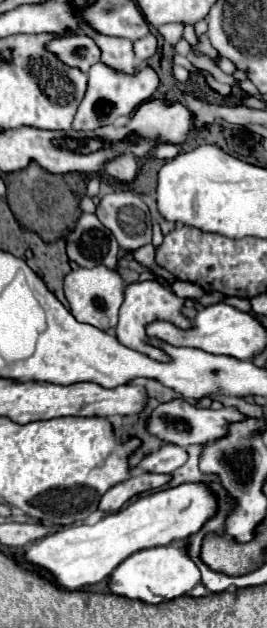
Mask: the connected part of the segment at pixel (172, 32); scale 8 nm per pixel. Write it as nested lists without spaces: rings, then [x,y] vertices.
[[[169,23],[157,28],[159,33],[163,36],[166,42],[174,45],[180,38],[182,38],[183,23]]]

